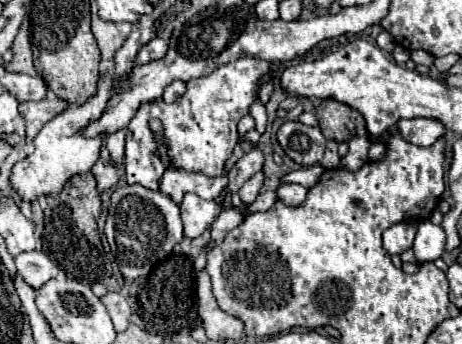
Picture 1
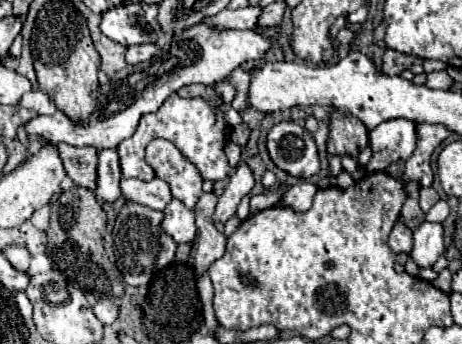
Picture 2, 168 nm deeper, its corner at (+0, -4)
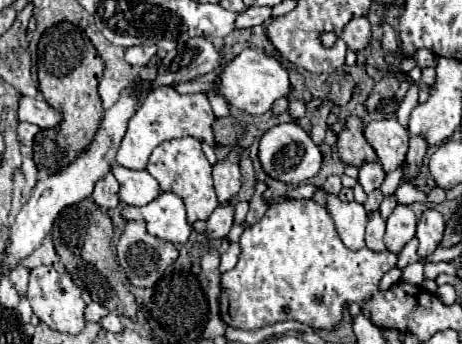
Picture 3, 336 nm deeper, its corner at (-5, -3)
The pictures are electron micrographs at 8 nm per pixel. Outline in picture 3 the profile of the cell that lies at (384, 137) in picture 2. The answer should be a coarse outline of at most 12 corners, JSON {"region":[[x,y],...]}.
{"region":[[397,118],[365,124],[385,172],[403,164],[409,132]]}

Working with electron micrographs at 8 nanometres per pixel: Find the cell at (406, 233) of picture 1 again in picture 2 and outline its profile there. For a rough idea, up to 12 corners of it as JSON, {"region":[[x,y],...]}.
{"region":[[398,221],[388,247],[394,253],[410,253],[412,231]]}

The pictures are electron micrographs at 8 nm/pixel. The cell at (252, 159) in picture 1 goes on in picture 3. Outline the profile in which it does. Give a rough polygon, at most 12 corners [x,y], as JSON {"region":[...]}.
{"region":[[217,206],[205,238],[223,240],[233,224],[233,206]]}

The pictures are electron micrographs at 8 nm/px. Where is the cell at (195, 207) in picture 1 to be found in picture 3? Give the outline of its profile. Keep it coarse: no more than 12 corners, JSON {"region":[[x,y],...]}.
{"region":[[161,192],[151,204],[121,210],[125,222],[143,220],[167,242],[187,242],[183,200]]}

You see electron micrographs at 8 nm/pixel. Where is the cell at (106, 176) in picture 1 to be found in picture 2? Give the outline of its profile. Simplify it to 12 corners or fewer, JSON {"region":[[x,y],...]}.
{"region":[[58,143],[68,177],[94,191],[98,151]]}

